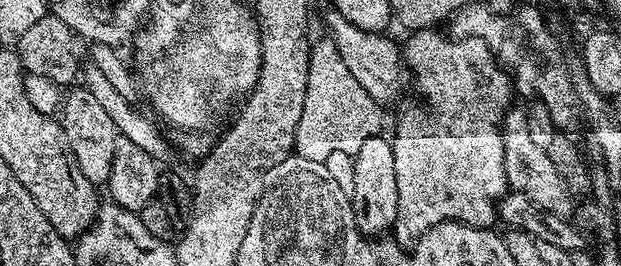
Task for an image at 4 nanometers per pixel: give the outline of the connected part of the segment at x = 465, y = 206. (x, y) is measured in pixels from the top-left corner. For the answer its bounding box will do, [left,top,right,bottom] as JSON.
[390,28,514,243]

